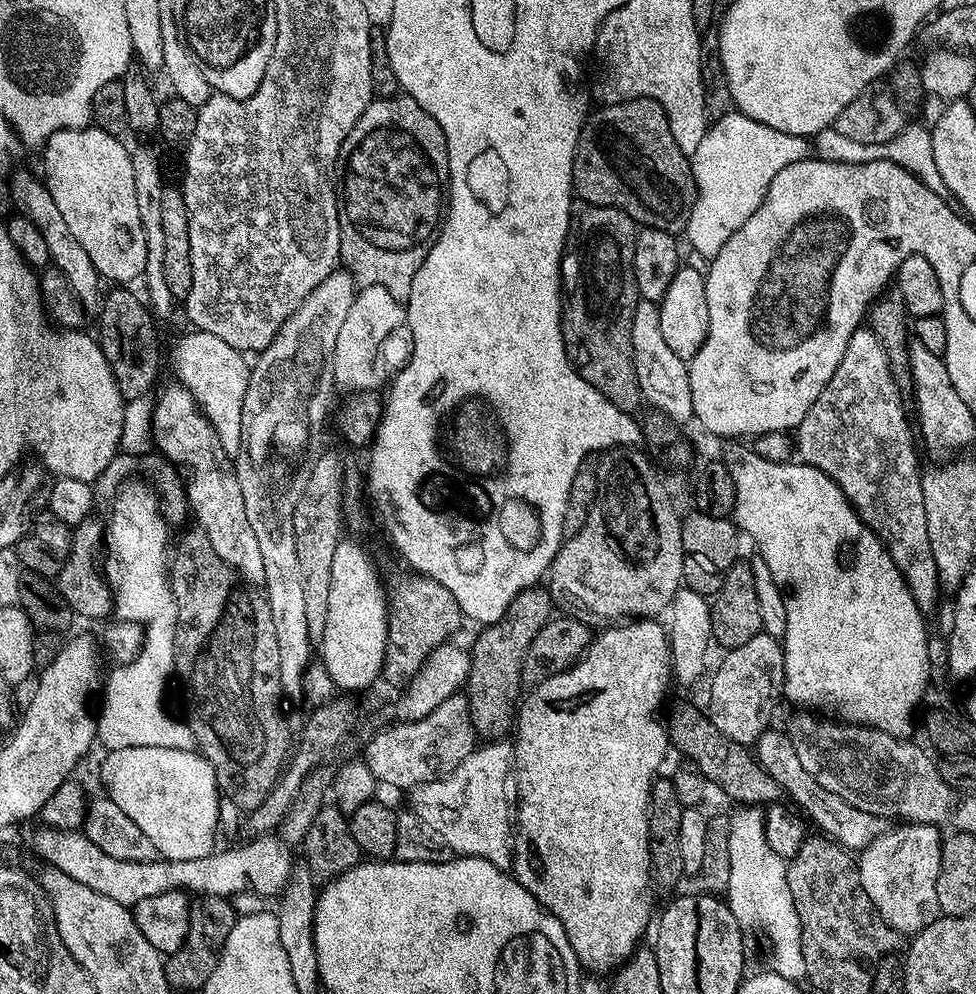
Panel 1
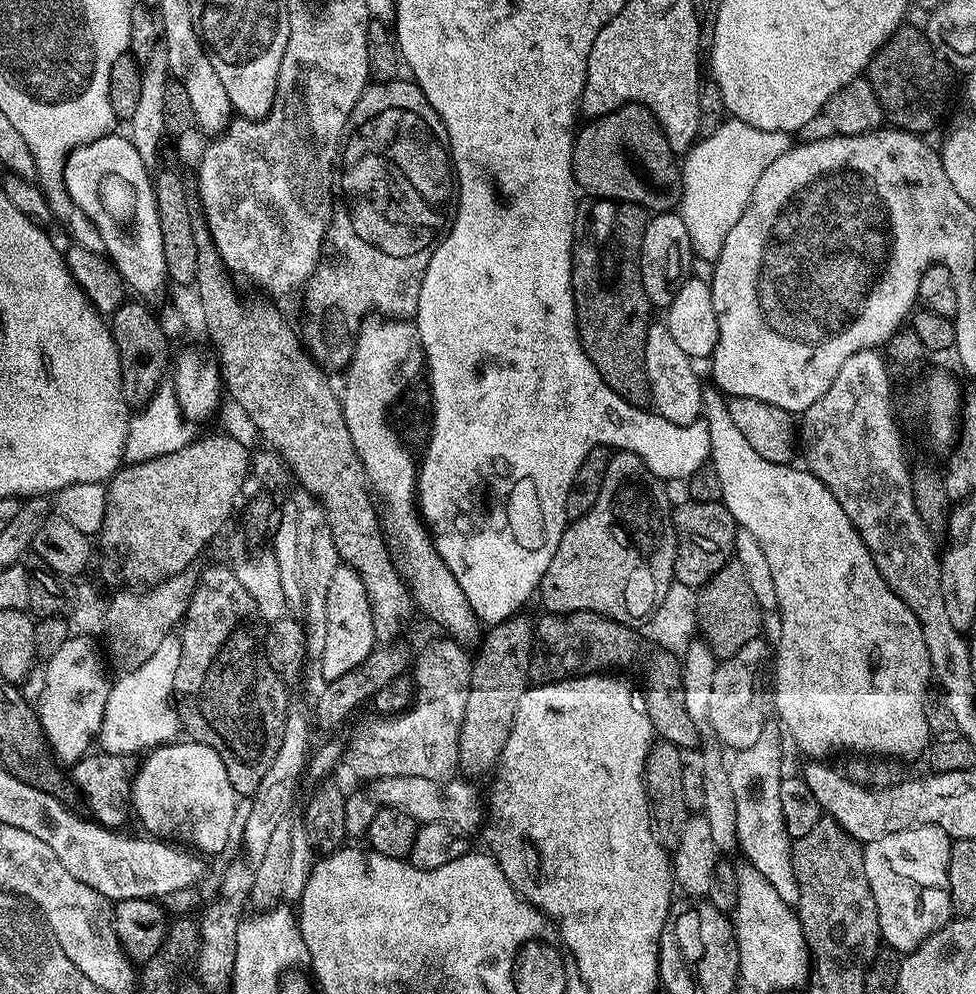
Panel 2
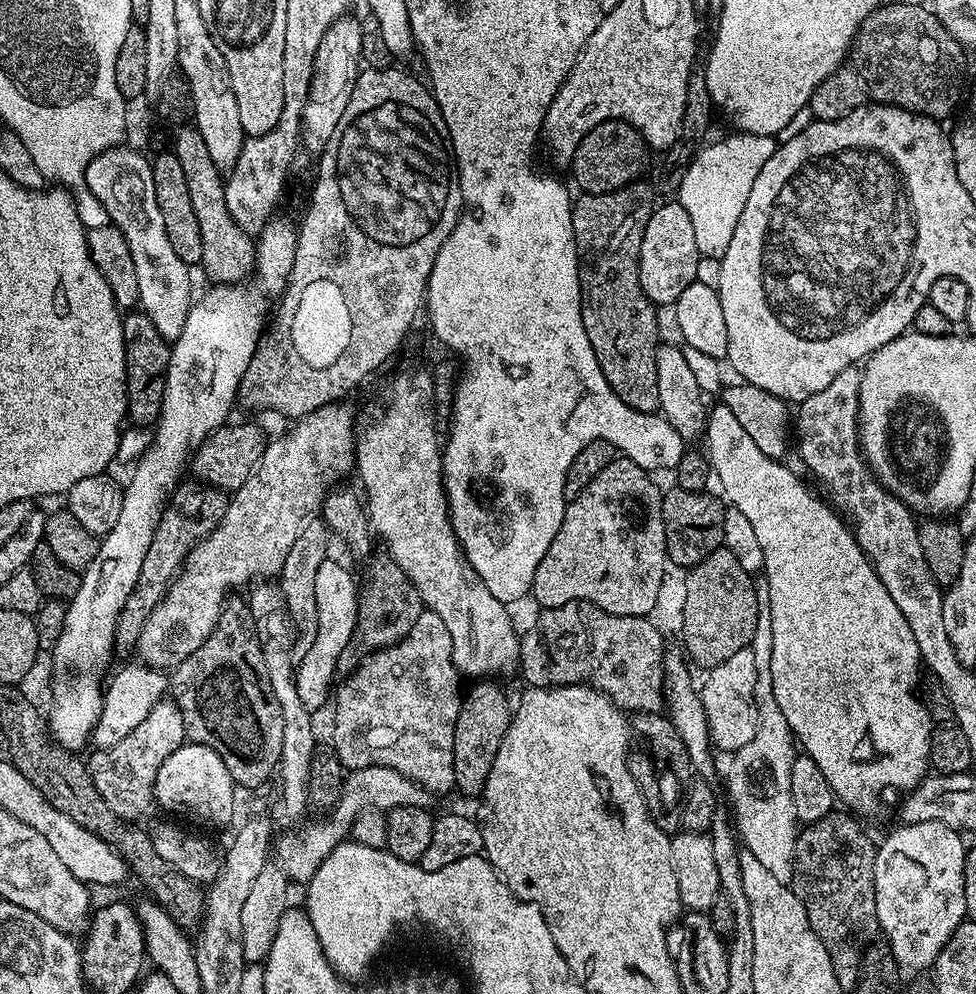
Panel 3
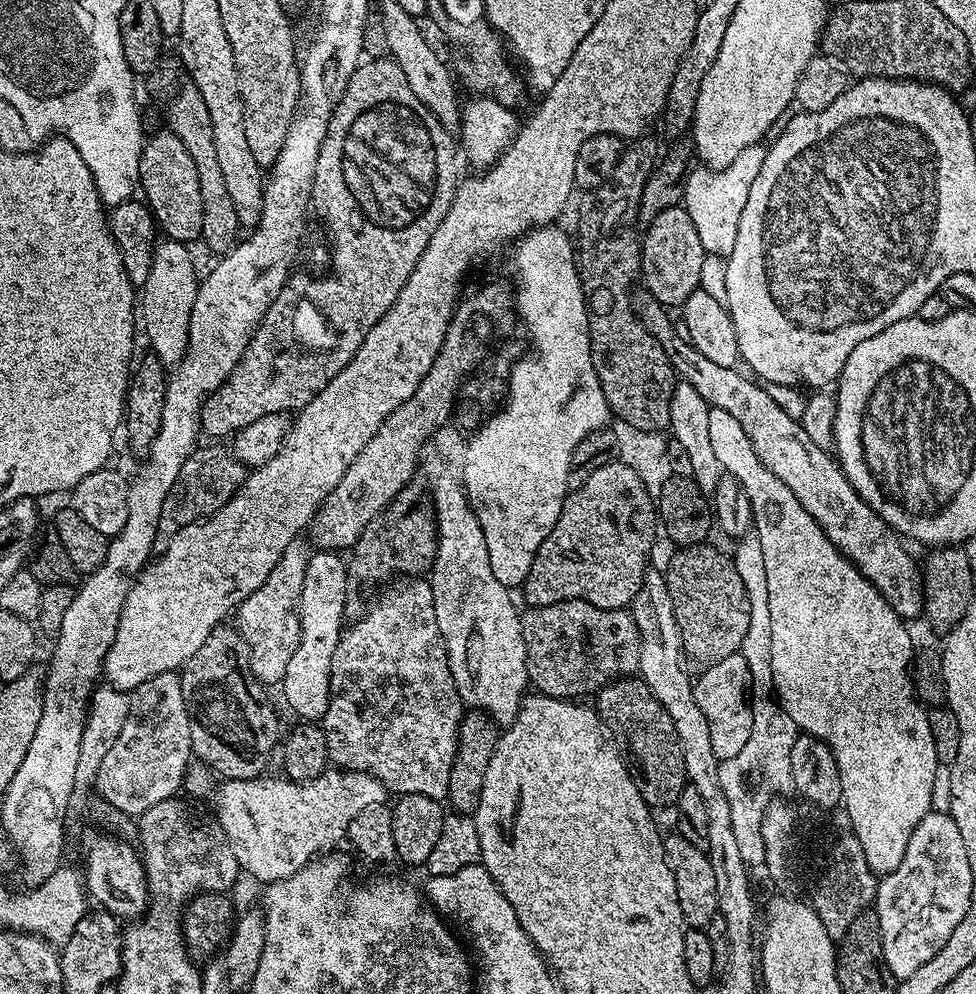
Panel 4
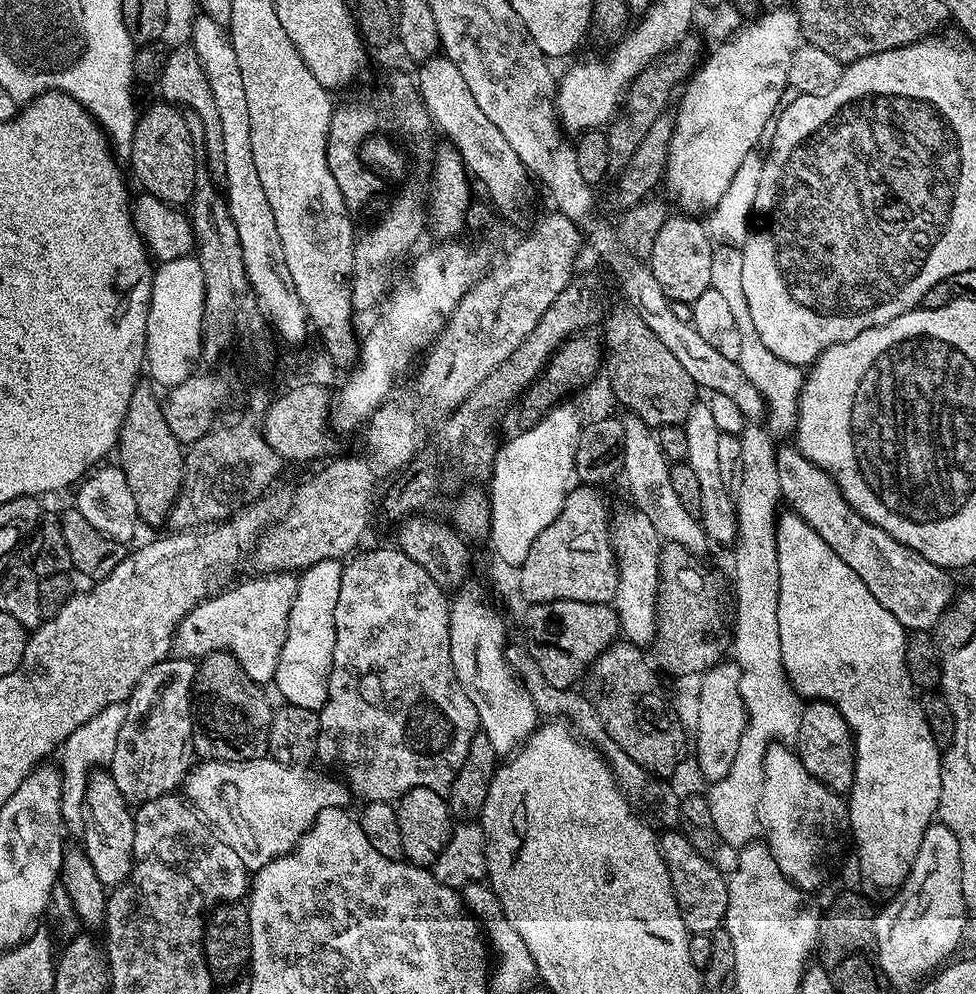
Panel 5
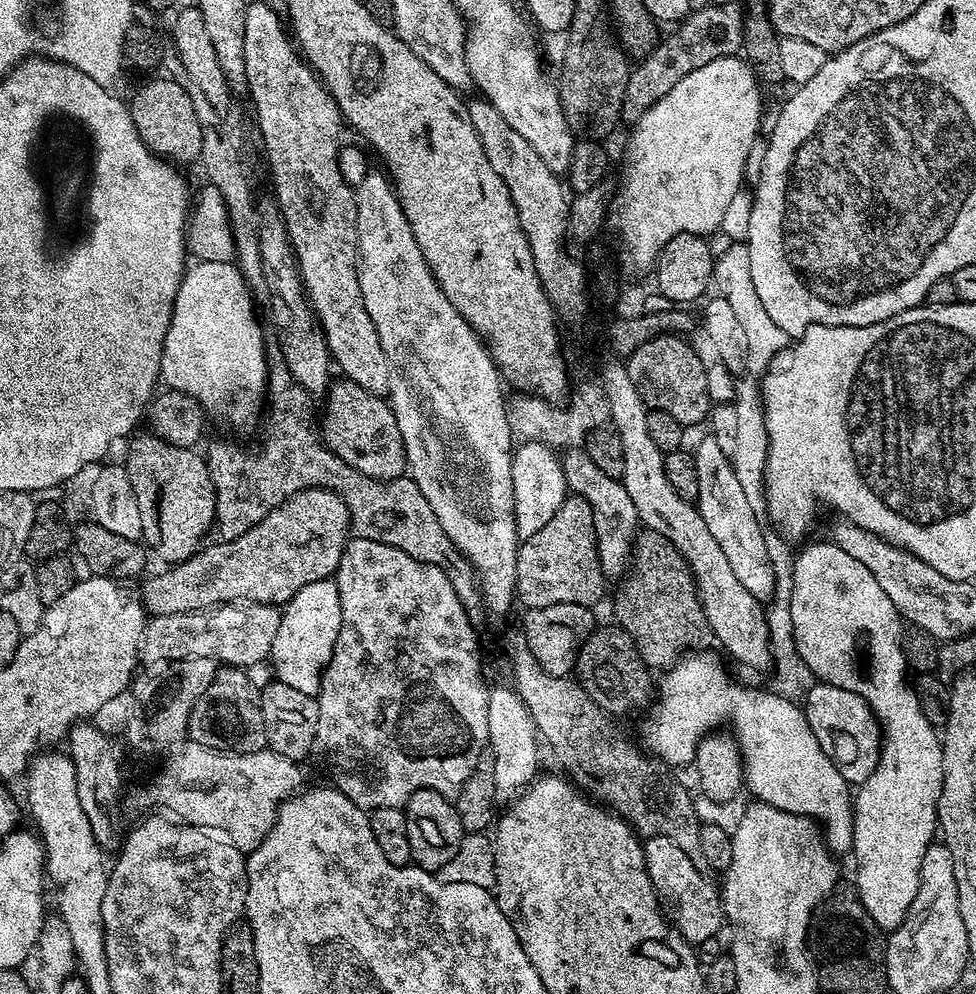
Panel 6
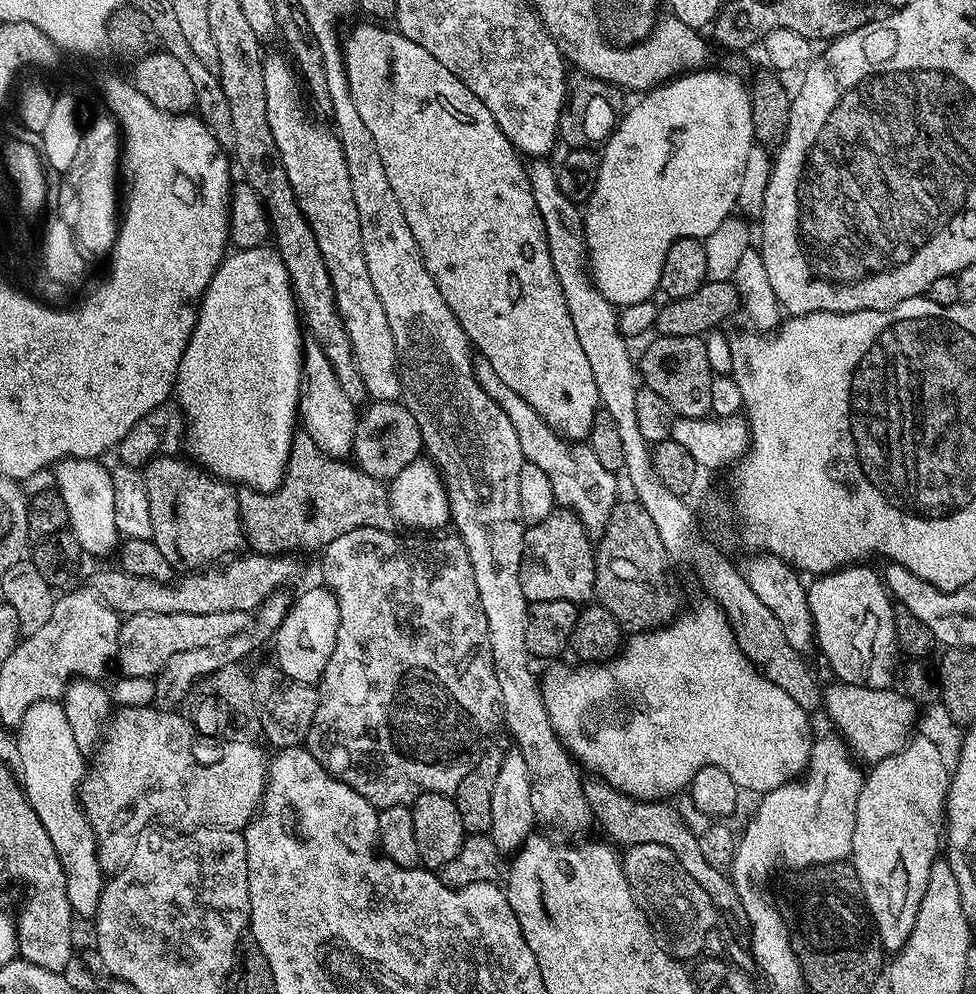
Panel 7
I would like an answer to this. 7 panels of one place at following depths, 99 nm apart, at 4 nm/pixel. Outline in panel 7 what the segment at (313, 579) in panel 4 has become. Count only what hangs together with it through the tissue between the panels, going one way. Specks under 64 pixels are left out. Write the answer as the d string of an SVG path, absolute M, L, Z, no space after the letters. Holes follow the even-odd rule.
M317 586L306 589L300 597L297 595L293 599L286 618L274 633L275 663L290 678L313 686L319 685L324 677L326 662L330 662L330 654L334 654L339 621L338 602L329 588Z

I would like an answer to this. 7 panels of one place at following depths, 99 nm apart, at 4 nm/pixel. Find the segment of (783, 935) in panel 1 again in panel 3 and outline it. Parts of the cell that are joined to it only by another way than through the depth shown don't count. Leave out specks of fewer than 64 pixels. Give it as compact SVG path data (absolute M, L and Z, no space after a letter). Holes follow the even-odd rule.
M756 580L758 594L758 630L751 642L756 667L754 698L758 706L758 730L728 764L728 796L732 799L734 828L743 847L762 862L774 877L784 884L792 878L792 855L796 849L798 821L790 798L790 770L794 759L794 737L772 689L770 654L774 650L774 634L770 630L770 590L767 580Z

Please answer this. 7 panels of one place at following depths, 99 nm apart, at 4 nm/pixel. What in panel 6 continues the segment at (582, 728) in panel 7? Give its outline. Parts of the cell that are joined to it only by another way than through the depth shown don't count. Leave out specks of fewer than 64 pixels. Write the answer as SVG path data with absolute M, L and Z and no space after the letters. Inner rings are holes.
M692 650L687 654L681 655L680 659L667 669L663 673L664 676L658 680L658 698L660 694L660 701L656 705L653 703L651 707L647 709L648 717L640 724L640 740L643 751L651 754L653 757L659 758L669 766L675 766L675 764L688 764L691 765L696 758L696 747L700 745L701 740L705 736L709 735L719 724L733 724L736 727L734 731L734 739L737 744L740 745L740 759L744 762L744 783L747 791L752 791L757 801L762 804L769 804L774 806L778 810L783 812L789 812L795 816L806 816L817 822L825 822L828 820L828 828L826 824L826 843L833 853L846 852L846 854L852 852L852 839L854 838L854 822L852 821L854 815L854 796L850 791L850 785L842 778L842 774L838 774L838 770L834 766L834 762L830 762L830 758L826 758L826 754L822 754L822 746L818 746L818 742L814 738L814 734L810 730L810 726L806 722L801 705L793 702L789 697L780 695L775 690L769 690L769 692L755 692L752 688L747 688L744 684L735 684L734 681L728 680L728 672L724 669L724 664L715 656L712 652L700 652L704 650Z

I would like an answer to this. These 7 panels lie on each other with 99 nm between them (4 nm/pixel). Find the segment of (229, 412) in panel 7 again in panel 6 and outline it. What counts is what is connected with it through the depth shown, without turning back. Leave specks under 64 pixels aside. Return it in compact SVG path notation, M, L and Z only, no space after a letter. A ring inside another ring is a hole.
M202 260L193 265L185 271L176 300L172 303L172 321L160 359L160 379L165 389L173 388L197 400L209 417L221 416L236 428L248 428L259 412L261 415L268 386L266 339L252 309L249 281L232 262L223 264L217 260Z

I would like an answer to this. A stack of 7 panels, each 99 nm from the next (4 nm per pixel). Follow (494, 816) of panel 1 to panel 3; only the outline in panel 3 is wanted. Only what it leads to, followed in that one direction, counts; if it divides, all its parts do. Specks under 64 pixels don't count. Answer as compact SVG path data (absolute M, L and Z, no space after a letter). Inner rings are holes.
M366 766L349 771L343 777L340 784L340 801L336 807L331 809L332 820L316 820L313 824L299 825L300 833L297 836L284 836L275 841L274 856L282 865L289 881L307 882L312 875L322 866L322 862L336 849L336 845L345 839L346 834L351 833L352 823L358 818L358 814L372 809L391 810L393 808L415 808L433 807L433 793L427 792L421 784L406 778L406 774L398 774L398 770L390 770L386 766Z

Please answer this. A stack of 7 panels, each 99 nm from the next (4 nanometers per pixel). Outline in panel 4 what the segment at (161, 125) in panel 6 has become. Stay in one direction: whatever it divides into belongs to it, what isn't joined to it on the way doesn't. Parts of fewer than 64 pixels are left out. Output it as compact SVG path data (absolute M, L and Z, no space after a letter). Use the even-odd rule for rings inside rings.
M161 130L145 139L140 155L139 187L142 192L144 188L143 199L158 221L159 231L167 239L188 246L191 240L199 241L203 237L202 189L198 187L198 169L190 154L186 154L186 146L182 146L182 142L172 132Z

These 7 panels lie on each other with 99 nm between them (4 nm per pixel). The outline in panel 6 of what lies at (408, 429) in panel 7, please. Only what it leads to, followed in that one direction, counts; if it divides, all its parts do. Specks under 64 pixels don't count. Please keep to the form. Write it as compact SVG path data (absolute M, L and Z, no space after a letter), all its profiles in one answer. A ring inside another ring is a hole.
M337 379L326 393L322 439L331 452L336 452L342 462L354 466L362 474L375 480L399 480L408 467L402 430L394 418L391 403L384 396L362 390L353 380Z

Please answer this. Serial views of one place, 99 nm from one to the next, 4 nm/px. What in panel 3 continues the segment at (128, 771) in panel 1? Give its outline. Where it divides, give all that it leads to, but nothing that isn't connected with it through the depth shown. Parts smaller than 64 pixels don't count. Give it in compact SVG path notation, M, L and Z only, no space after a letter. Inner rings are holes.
M185 743L166 758L158 770L155 799L168 808L180 808L214 824L226 824L236 810L236 785L232 775L214 750L201 744Z

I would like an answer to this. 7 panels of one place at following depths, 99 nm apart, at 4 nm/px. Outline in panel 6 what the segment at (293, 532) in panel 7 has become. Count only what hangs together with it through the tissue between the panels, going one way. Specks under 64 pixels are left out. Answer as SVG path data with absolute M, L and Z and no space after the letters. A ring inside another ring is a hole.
M272 342L267 345L268 353L268 386L266 389L266 416L268 412L268 425L264 428L264 441L260 444L260 449L257 452L251 452L248 448L243 448L240 444L212 444L206 451L206 459L208 462L208 473L212 479L214 486L214 494L216 495L216 522L214 525L215 531L220 531L218 534L220 540L233 540L242 534L246 534L254 526L258 526L258 522L262 522L262 518L266 518L266 514L270 514L272 510L278 506L282 506L282 502L286 502L294 494L298 494L307 488L328 488L332 492L337 492L342 498L342 502L346 502L346 510L350 517L350 532L353 537L361 540L373 540L374 542L386 542L386 546L394 546L398 550L406 550L406 554L410 554L412 558L418 558L420 562L433 564L438 566L446 574L446 578L450 582L450 586L454 586L454 594L458 594L458 598L462 602L462 606L468 611L468 616L474 621L479 621L480 612L482 613L482 593L476 575L476 569L472 567L472 563L465 558L459 550L450 542L450 537L447 536L446 530L442 530L442 525L438 523L438 518L434 514L434 510L430 510L430 502L426 502L426 498L422 498L422 490L418 490L418 486L411 478L401 478L399 480L375 480L366 474L362 474L358 470L354 470L354 466L350 466L346 462L342 462L342 458L338 458L336 452L331 452L327 444L324 443L321 433L318 431L318 424L312 421L312 400L313 397L304 389L301 384L294 382L294 378L290 374L290 370L286 366L286 362L282 358L282 350L279 343Z

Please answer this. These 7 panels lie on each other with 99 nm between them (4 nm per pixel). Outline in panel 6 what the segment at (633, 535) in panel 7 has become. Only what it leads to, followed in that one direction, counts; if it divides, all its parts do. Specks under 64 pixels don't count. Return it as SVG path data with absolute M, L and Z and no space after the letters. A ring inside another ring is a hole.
M641 531L634 541L630 567L616 592L615 623L628 632L649 669L667 670L709 635L692 571L661 532Z

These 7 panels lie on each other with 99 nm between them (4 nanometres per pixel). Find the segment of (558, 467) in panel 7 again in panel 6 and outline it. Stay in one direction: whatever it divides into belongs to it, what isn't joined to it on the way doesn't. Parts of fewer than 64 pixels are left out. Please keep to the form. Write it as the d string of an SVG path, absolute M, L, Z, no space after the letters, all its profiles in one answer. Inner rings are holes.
M583 447L567 449L563 453L562 463L567 491L590 502L590 510L594 514L598 562L602 566L605 577L609 581L616 579L619 581L630 567L634 541L638 535L638 517L634 502L630 502L630 494L626 494L620 480L610 478L610 474L602 474L602 470L594 466L590 454L584 451Z

